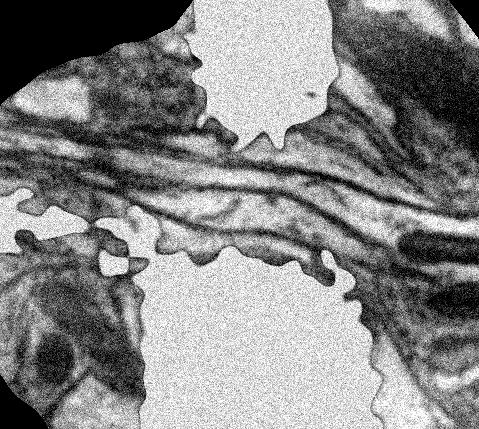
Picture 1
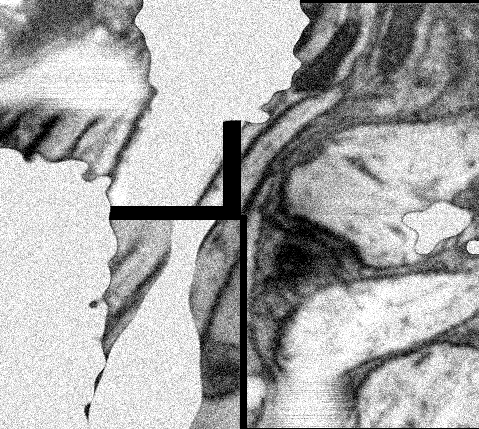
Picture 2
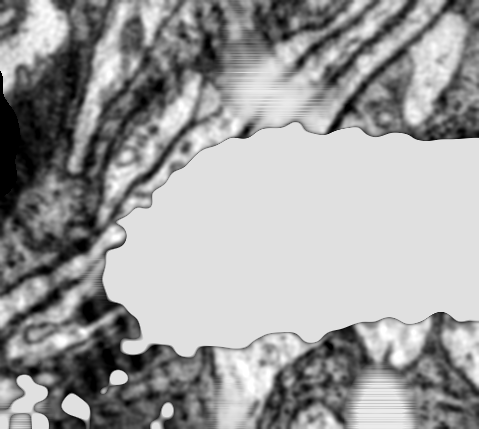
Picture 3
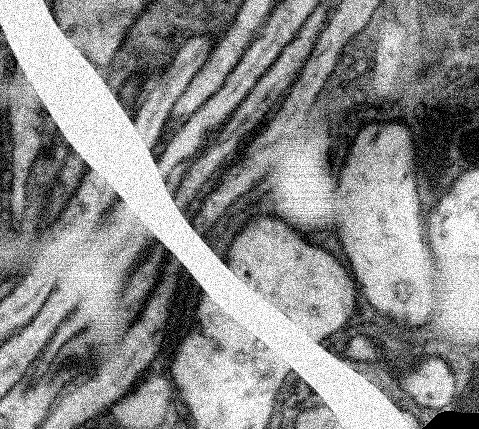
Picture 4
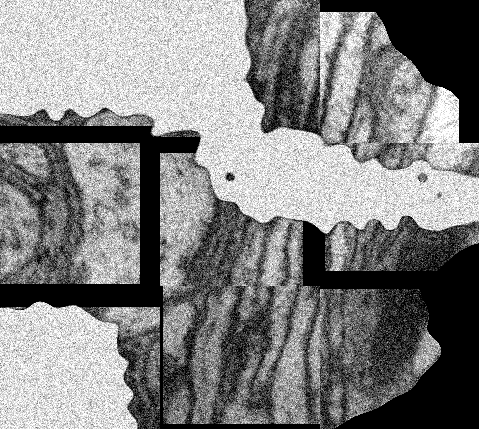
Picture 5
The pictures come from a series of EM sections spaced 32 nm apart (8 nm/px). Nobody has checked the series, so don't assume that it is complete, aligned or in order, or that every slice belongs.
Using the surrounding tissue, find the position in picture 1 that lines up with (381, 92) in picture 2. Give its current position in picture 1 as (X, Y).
(418, 308)

